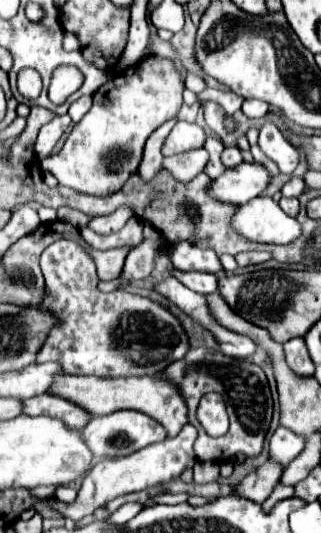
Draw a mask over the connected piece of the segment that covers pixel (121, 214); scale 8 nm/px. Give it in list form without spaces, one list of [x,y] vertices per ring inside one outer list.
[[[122,207],[122,209],[114,211],[114,213],[106,215],[106,217],[92,217],[90,223],[88,223],[88,227],[90,227],[92,231],[96,231],[96,233],[114,233],[114,231],[118,231],[132,215],[134,215],[134,213],[132,213],[128,207],[126,207],[126,209]]]

